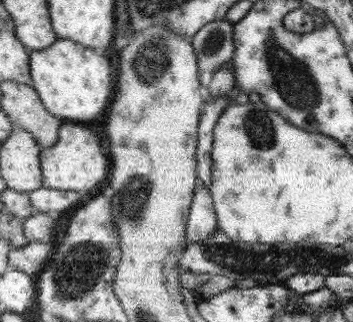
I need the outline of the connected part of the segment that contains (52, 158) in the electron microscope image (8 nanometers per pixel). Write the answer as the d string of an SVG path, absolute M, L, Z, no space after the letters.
M74 123L61 125L59 139L48 148L40 151L40 168L42 171L43 187L47 189L62 189L63 191L87 191L93 193L95 187L109 173L111 161L107 150L101 147L99 137L83 124Z

